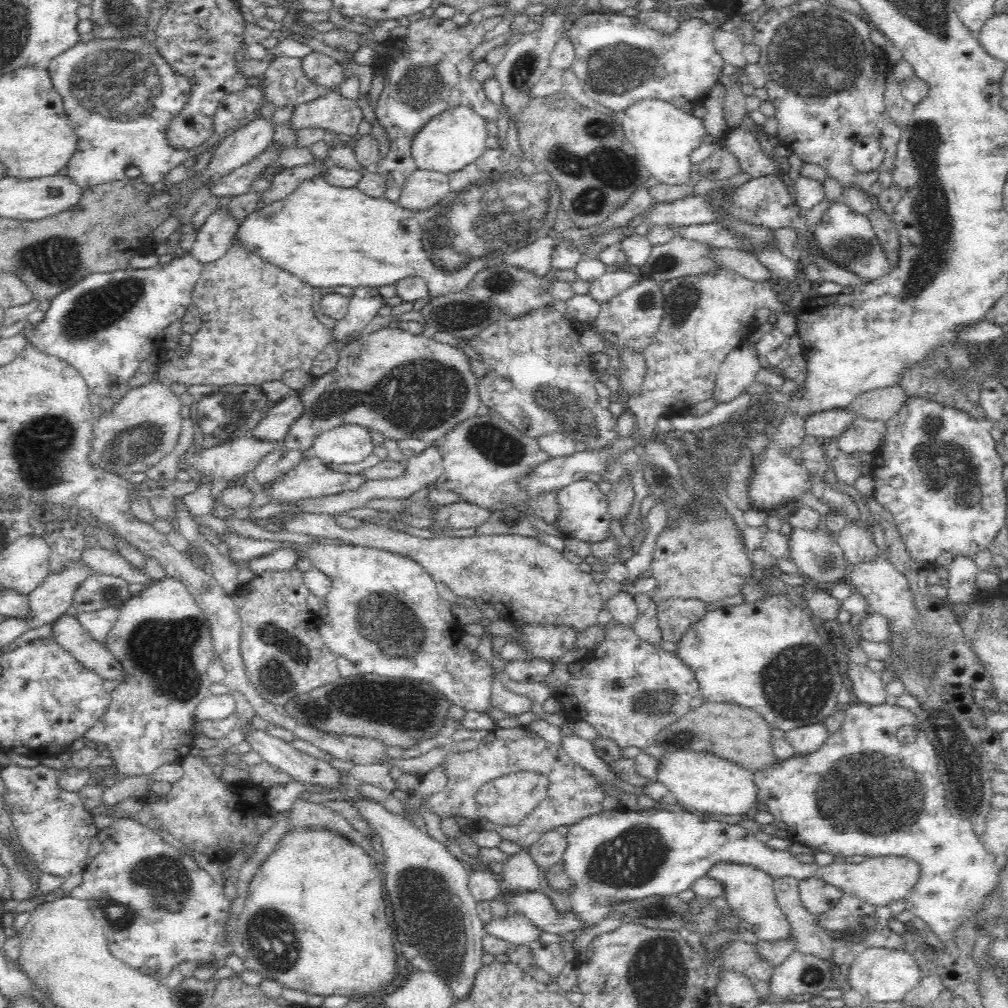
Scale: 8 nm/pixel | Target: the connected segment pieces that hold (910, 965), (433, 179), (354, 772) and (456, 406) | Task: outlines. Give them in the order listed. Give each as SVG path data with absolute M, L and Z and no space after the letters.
M874 947L867 948L854 956L850 966L844 971L844 979L848 981L851 989L864 997L864 1000L887 1003L903 1001L906 994L913 990L920 982L922 969L918 959L905 951L902 947Z
M417 167L404 181L398 201L412 209L426 208L438 202L450 189L448 174Z
M368 763L358 764L352 770L346 772L350 785L356 787L358 782L366 781L374 786L380 787L386 792L392 793L398 790L398 781L390 777L389 769L392 763Z
M380 328L362 334L339 350L334 371L319 378L310 390L303 390L306 413L300 417L284 438L290 450L311 450L315 437L321 432L344 424L358 424L377 431L384 438L400 441L413 438L432 442L450 432L456 424L476 415L481 406L481 379L474 373L473 360L458 346L434 340L424 334L414 334L402 328Z

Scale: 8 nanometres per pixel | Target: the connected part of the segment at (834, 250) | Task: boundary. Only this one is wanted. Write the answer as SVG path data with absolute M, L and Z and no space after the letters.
M835 202L823 214L822 222L814 230L818 243L824 247L826 255L846 265L855 273L870 280L884 279L890 272L889 262L874 227L869 218L852 210L846 202Z

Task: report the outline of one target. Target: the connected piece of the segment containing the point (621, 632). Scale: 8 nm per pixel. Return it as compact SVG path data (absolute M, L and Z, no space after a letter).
M617 623L612 628L604 632L602 638L602 644L600 648L595 651L595 659L590 660L590 662L584 666L576 663L556 663L556 668L554 672L548 676L547 681L552 684L553 689L555 690L552 697L556 698L557 701L561 704L560 711L556 712L555 715L560 715L560 719L574 719L574 720L584 720L588 722L595 730L599 733L601 738L608 738L613 740L617 745L622 749L628 746L637 746L643 747L647 744L652 744L655 742L655 736L672 721L675 721L681 714L688 712L688 710L700 706L704 701L704 693L702 692L701 684L698 682L698 679L694 676L694 671L690 668L690 665L680 658L678 655L670 654L666 652L661 647L654 646L644 642L634 631L633 625L630 623Z

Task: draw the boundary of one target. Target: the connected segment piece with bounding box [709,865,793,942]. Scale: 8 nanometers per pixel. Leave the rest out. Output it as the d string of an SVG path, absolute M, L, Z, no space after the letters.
M719 865L710 872L709 877L726 882L730 913L738 922L749 925L756 938L768 942L790 942L793 938L791 927L778 905L770 874L752 866Z

